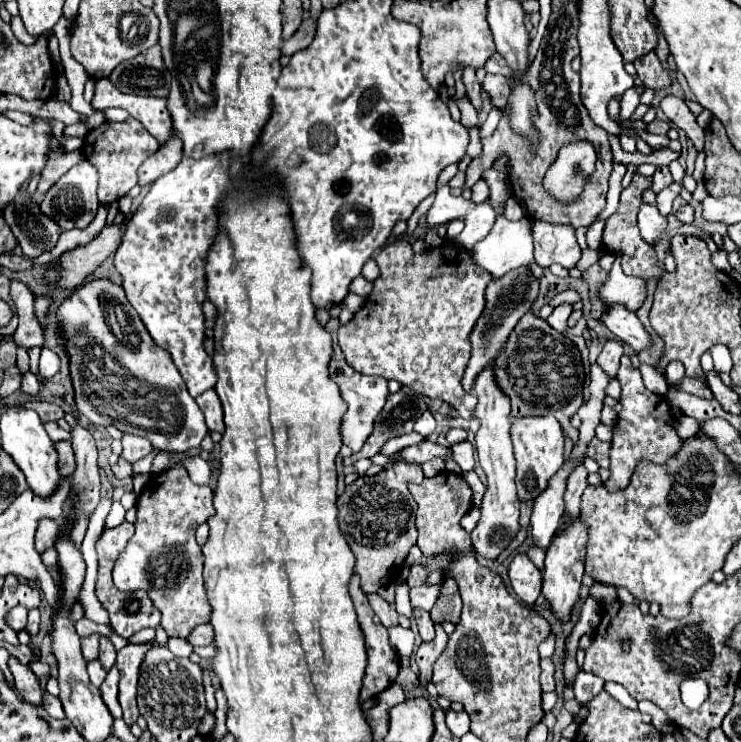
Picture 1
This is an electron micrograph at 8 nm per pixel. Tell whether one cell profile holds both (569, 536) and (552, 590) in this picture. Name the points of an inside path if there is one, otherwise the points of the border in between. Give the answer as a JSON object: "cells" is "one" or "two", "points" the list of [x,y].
{"cells":"one","points":[[558,577]]}

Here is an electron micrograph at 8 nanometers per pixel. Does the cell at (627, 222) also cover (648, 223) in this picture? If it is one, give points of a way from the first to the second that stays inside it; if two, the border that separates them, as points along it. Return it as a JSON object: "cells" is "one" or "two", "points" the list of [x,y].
{"cells":"two","points":[[643,202],[638,213],[638,229],[641,238],[643,238],[643,240],[645,240],[647,244],[650,244],[653,247]]}

